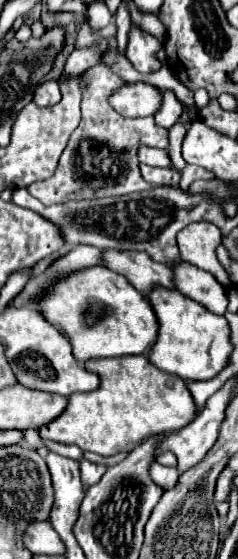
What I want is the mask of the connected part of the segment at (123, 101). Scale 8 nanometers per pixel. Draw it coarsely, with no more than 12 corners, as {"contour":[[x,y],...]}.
{"contour":[[126,83],[108,99],[126,117],[148,117],[162,95],[148,83]]}

